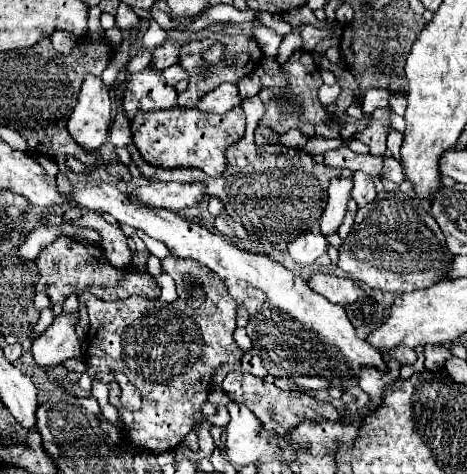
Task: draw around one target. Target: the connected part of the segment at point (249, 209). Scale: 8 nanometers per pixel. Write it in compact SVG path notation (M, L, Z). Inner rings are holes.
M259 96L245 100L243 104L246 117L246 130L243 140L237 140L229 150L229 170L221 178L209 178L205 172L195 168L185 170L163 170L149 166L143 162L139 150L129 144L127 150L141 170L145 180L175 180L175 182L205 182L207 194L217 196L223 204L227 214L239 222L251 236L271 244L275 248L285 248L297 236L307 232L317 232L319 218L327 206L327 188L331 178L337 176L337 170L327 168L323 164L315 164L309 154L297 148L289 148L283 144L275 146L257 146L254 142L254 129L265 113L263 102Z

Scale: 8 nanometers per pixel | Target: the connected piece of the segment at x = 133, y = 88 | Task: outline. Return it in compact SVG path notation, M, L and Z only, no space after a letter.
M147 68L129 76L123 106L125 116L131 120L139 112L167 110L177 106L177 92L165 82L165 78L161 78L161 72L151 72Z

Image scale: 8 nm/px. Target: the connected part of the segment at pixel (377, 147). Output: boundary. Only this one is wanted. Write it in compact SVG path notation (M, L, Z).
M371 120L371 124L369 124L365 130L357 132L357 134L355 134L355 138L357 138L357 140L361 140L363 144L367 144L373 156L383 156L383 154L385 154L385 150L387 150L385 140L387 140L387 132L389 132L389 128L391 128L391 124L389 124L389 122Z

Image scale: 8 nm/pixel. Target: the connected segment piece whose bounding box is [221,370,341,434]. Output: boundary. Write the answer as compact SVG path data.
M229 372L221 384L221 388L231 396L231 400L245 404L249 410L253 410L261 422L265 424L265 428L269 428L271 432L279 432L279 434L287 434L291 428L295 428L303 416L311 418L311 420L341 420L341 414L335 410L333 404L325 402L325 400L317 400L315 396L301 392L301 390L281 390L275 384L265 382L263 378L257 378L253 374L247 372Z

